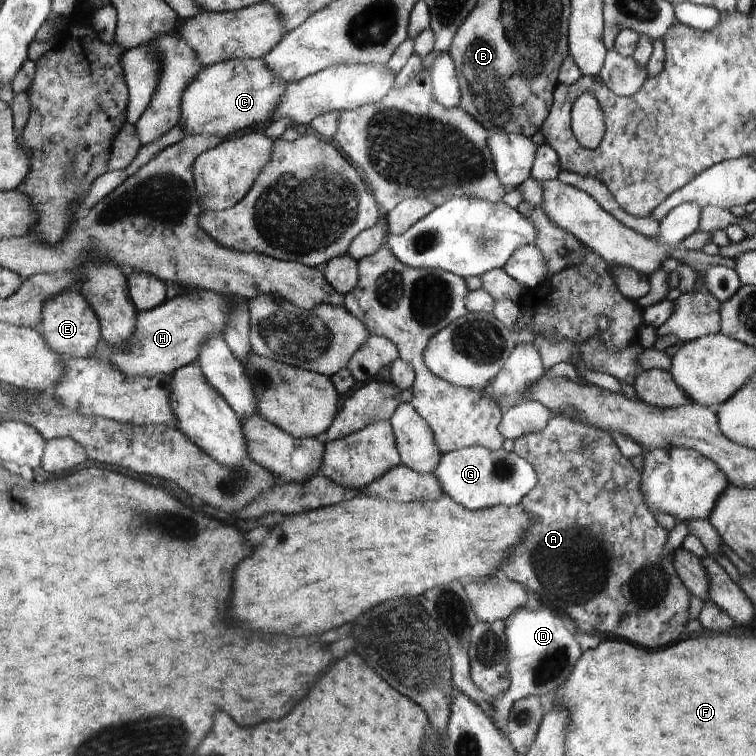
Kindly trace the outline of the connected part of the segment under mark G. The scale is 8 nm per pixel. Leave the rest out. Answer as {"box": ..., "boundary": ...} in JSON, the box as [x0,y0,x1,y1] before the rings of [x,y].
{"box":[433,446,540,511],"boundary":[[[481,446],[446,453],[433,473],[437,475],[446,495],[473,511],[494,506],[516,506],[530,490],[536,488],[540,480],[536,468],[521,455],[514,451],[493,451]]]}

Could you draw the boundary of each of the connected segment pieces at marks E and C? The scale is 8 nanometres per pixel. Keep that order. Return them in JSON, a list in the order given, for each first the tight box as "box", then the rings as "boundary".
[{"box":[38,289,102,358],"boundary":[[[74,289],[64,290],[46,302],[44,317],[38,327],[45,335],[46,342],[64,358],[88,358],[96,352],[102,340],[100,319],[85,295]]]},{"box":[180,58,289,136],"boundary":[[[238,58],[202,68],[196,78],[186,84],[180,102],[180,122],[185,136],[237,136],[272,121],[289,84],[270,70],[264,58]]]}]

